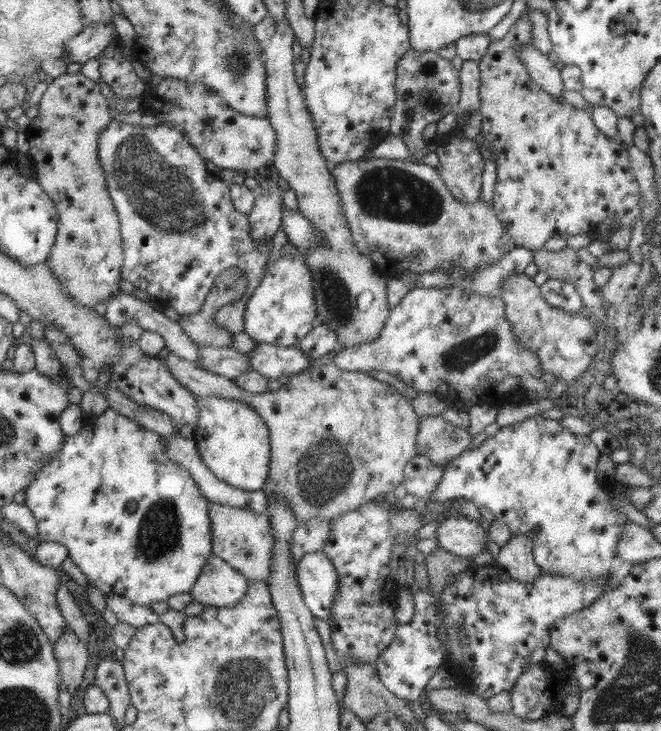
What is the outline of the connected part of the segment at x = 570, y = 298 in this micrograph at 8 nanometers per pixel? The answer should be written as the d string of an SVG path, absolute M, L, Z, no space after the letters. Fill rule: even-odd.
M549 278L543 285L539 286L542 298L550 306L576 314L580 313L583 300L578 294L576 286L569 280Z

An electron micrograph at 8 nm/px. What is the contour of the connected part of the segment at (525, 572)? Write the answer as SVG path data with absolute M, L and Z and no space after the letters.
M522 532L513 534L508 542L499 547L496 564L503 568L514 580L531 583L542 573L533 557L533 544L530 535Z

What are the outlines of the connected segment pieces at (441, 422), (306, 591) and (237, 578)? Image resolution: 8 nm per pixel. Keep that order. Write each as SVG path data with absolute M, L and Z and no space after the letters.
M419 416L420 428L416 433L417 454L427 456L438 466L447 466L460 456L475 438L468 430L454 426L442 416Z
M318 551L304 555L297 566L295 577L306 606L315 617L332 624L332 607L339 587L332 561L324 551Z
M212 555L205 560L189 593L203 605L223 607L239 603L247 588L247 578L225 560Z

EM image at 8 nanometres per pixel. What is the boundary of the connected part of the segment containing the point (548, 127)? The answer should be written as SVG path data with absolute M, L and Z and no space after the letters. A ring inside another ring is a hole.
M527 11L510 27L503 39L491 40L478 63L481 76L481 133L497 166L492 209L516 247L535 251L544 248L544 243L553 236L567 239L583 232L594 235L597 224L607 218L616 219L619 227L633 226L642 211L638 206L641 190L631 169L627 147L621 140L600 132L590 111L575 109L569 103L562 102L544 92L530 78L517 48L532 42L532 29Z

